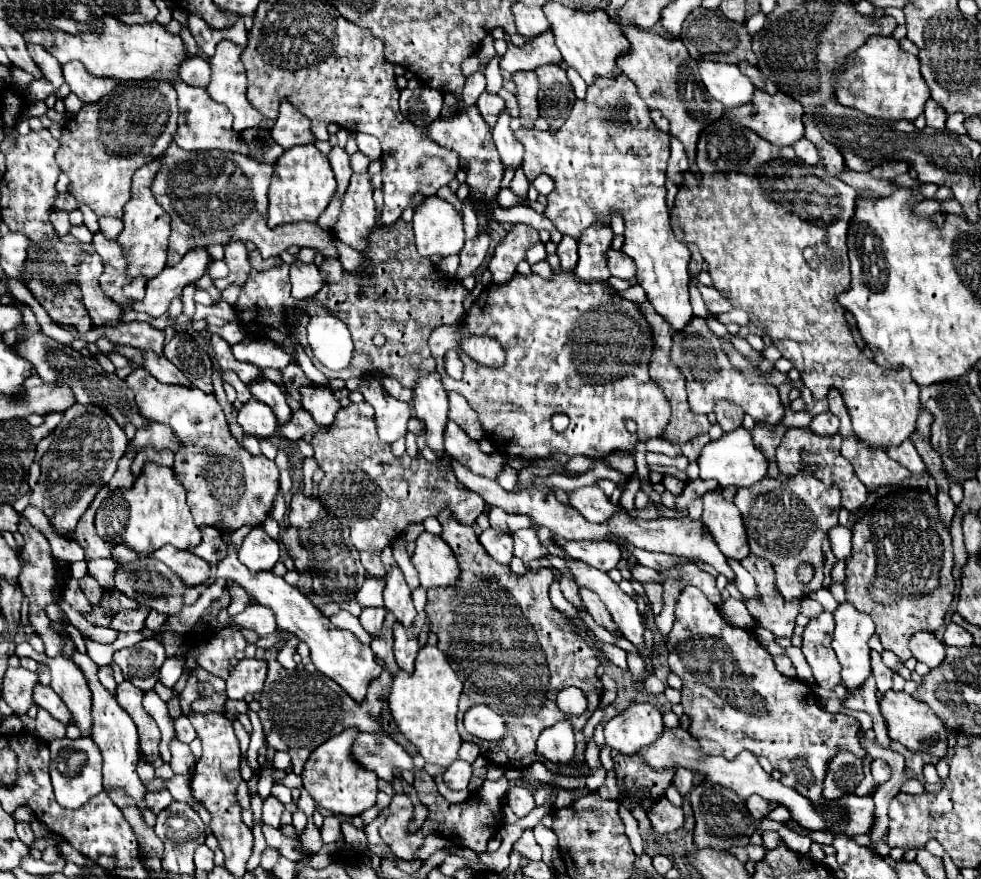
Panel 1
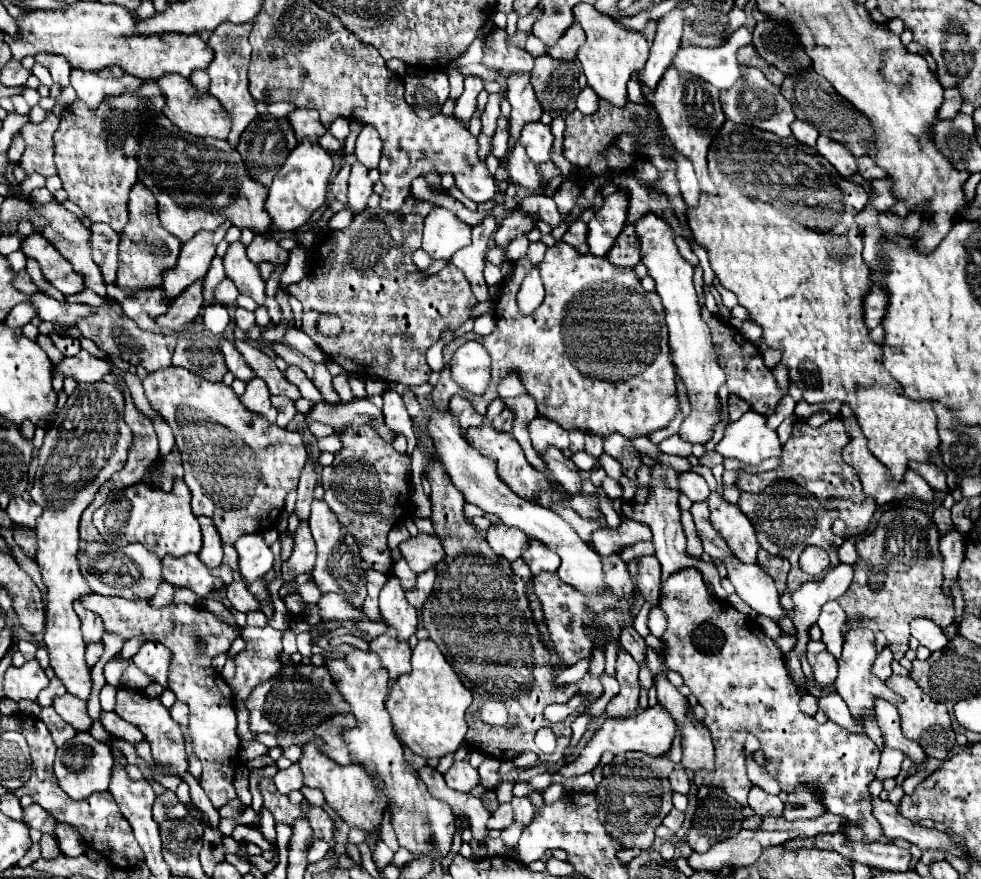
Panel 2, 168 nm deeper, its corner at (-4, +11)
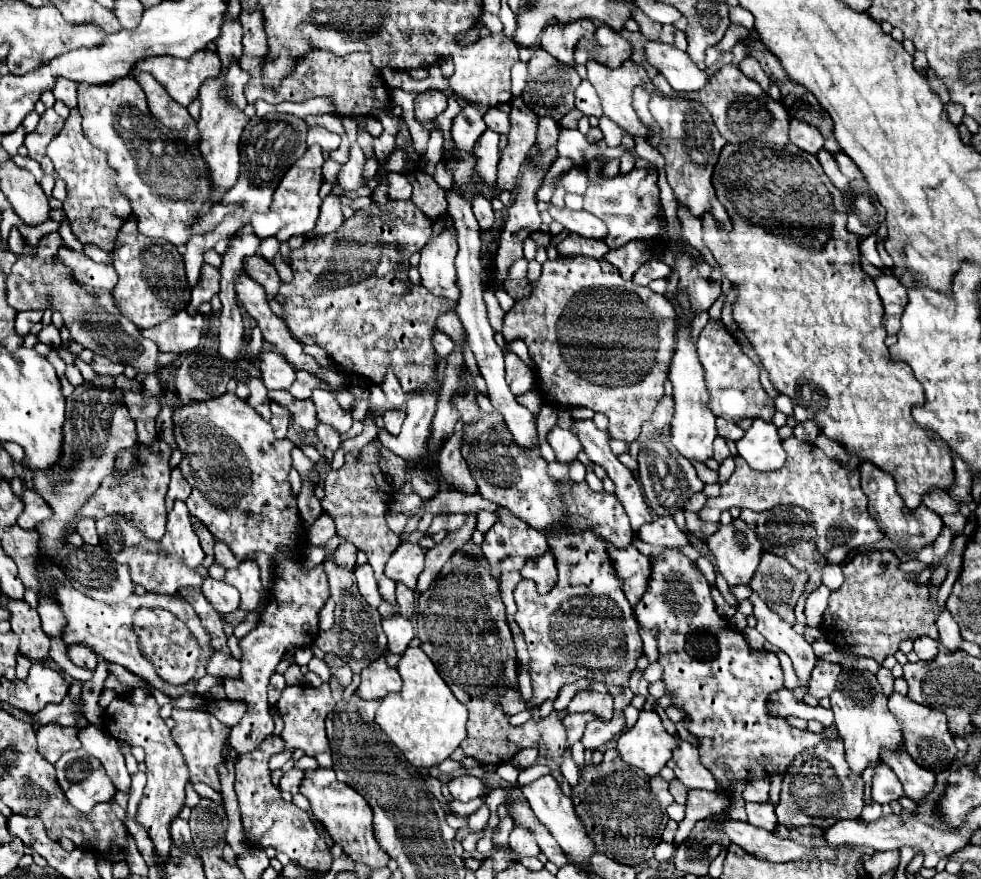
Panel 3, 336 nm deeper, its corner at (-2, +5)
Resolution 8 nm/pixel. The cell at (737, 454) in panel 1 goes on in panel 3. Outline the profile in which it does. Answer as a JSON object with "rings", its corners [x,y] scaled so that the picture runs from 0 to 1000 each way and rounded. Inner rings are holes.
{"rings":[[[776,476],[768,478],[768,485],[759,491],[759,496],[751,503],[753,519],[774,537],[790,535],[800,528],[800,512],[796,507],[796,498],[792,487],[786,480]]]}

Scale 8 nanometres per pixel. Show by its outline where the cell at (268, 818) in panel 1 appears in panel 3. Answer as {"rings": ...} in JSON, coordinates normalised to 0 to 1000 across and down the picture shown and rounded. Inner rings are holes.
{"rings":[[[297,874],[295,878],[288,881],[288,885],[286,885],[286,890],[284,890],[284,896],[286,896],[286,899],[295,899],[297,903],[303,903],[309,883],[311,883],[309,876],[305,876],[305,874]]]}

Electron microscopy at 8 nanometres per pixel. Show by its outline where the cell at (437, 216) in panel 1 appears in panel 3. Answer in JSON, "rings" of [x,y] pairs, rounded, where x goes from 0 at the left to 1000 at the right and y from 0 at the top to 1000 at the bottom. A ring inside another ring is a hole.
{"rings":[[[452,262],[441,268],[429,284],[429,323],[443,337],[458,339],[464,344],[468,339],[468,325],[464,325],[464,291],[466,291],[466,268],[460,262]]]}

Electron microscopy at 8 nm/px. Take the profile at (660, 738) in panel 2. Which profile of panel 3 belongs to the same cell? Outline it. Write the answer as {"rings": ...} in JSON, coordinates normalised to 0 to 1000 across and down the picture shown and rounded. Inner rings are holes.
{"rings":[[[653,808],[649,824],[635,830],[629,840],[629,853],[639,869],[657,876],[660,883],[670,883],[672,876],[684,865],[688,837],[676,828],[670,810]]]}

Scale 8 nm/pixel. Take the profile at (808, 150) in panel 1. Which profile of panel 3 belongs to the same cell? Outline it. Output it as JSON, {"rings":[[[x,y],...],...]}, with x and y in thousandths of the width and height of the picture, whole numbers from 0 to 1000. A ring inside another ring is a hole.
{"rings":[[[812,134],[806,137],[804,159],[810,166],[814,166],[817,171],[825,173],[825,175],[833,175],[839,168],[839,155],[837,155],[837,150],[831,143],[827,143],[827,141],[819,139],[819,137],[812,137]]]}

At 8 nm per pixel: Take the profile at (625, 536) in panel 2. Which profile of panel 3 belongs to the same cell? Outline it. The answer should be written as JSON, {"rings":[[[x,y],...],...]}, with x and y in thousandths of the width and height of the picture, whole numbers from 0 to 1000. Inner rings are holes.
{"rings":[[[674,587],[666,592],[664,596],[657,596],[651,603],[651,614],[664,621],[676,621],[676,623],[692,623],[704,619],[704,612],[698,603],[690,601],[688,592],[684,587]]]}

